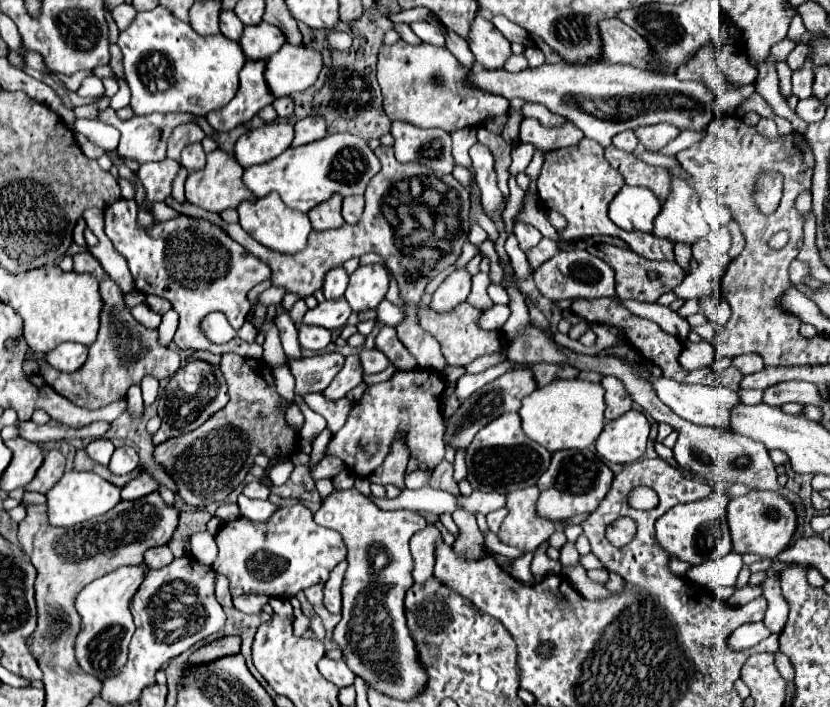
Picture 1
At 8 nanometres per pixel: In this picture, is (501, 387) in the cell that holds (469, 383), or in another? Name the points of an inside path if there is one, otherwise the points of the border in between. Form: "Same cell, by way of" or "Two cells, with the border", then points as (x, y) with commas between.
Two cells, with the border (459, 405), (464, 404), (474, 392), (483, 388), (486, 384), (493, 382), (502, 374), (515, 368)

